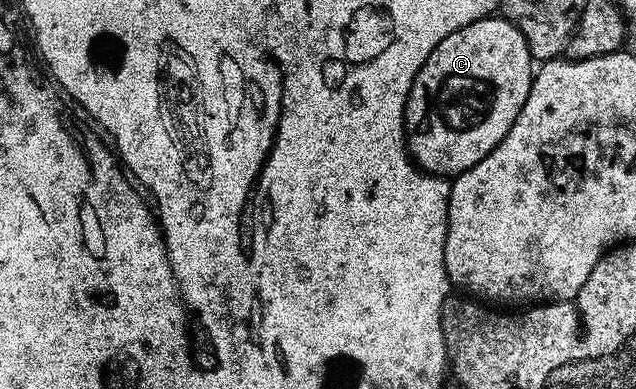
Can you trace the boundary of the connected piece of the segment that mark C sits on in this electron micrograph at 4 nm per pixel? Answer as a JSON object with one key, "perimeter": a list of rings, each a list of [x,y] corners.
{"perimeter":[[[489,16],[482,20],[474,20],[474,24],[466,24],[458,32],[450,32],[450,36],[446,36],[446,40],[442,40],[442,44],[438,44],[438,48],[434,48],[434,52],[430,52],[430,56],[426,60],[426,64],[422,64],[418,76],[414,76],[410,96],[404,105],[404,137],[412,161],[421,170],[437,176],[455,176],[474,168],[474,164],[481,162],[504,139],[506,132],[510,132],[514,120],[518,120],[518,112],[522,112],[522,104],[526,104],[526,96],[530,96],[533,73],[534,59],[522,32],[513,22],[509,22],[503,16]]]}

